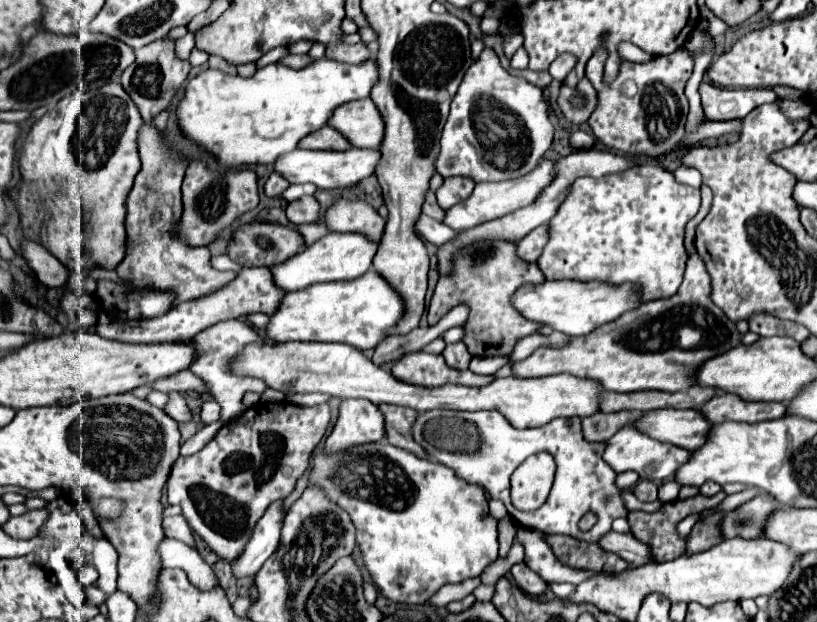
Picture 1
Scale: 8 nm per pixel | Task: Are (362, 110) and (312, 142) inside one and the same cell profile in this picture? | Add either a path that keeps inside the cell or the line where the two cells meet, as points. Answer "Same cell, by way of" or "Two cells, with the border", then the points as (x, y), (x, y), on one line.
Two cells, with the border (329, 125), (332, 128), (335, 128), (337, 131), (344, 133), (344, 136), (347, 136), (348, 140), (351, 141), (351, 143), (353, 144), (353, 147)

